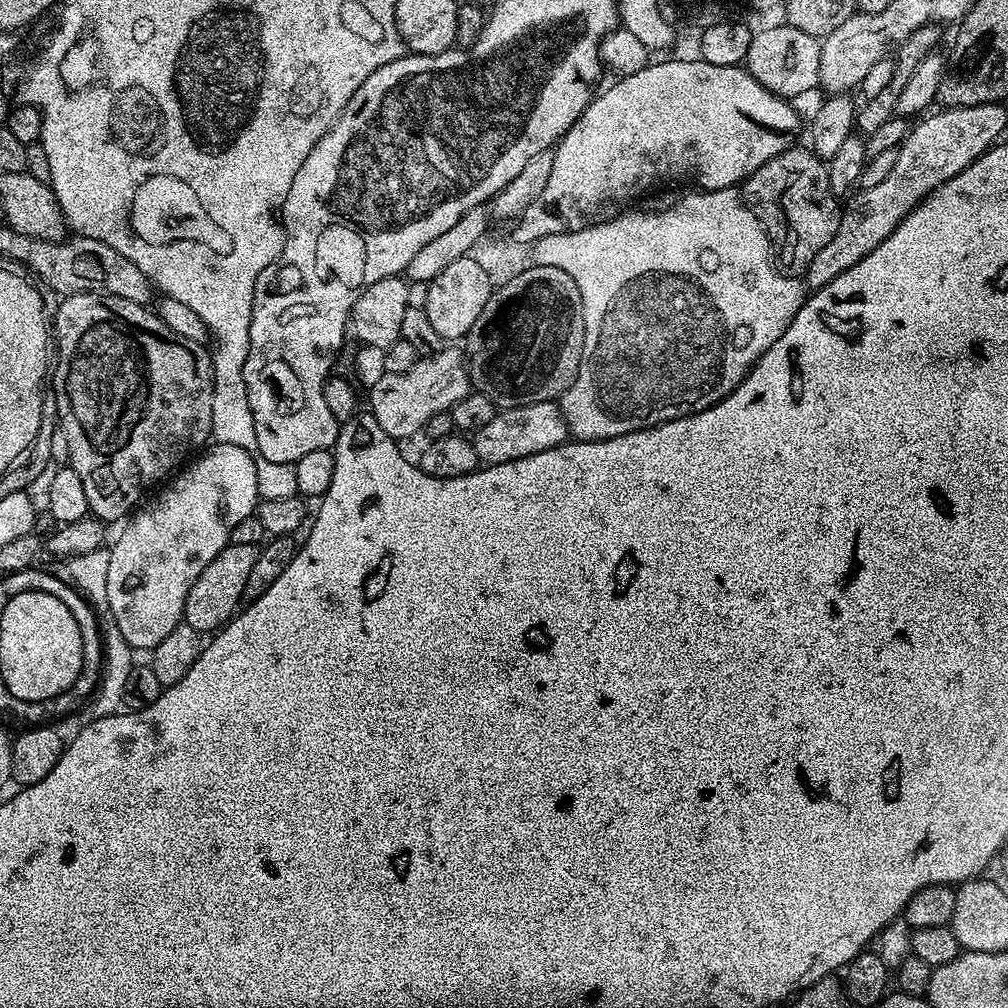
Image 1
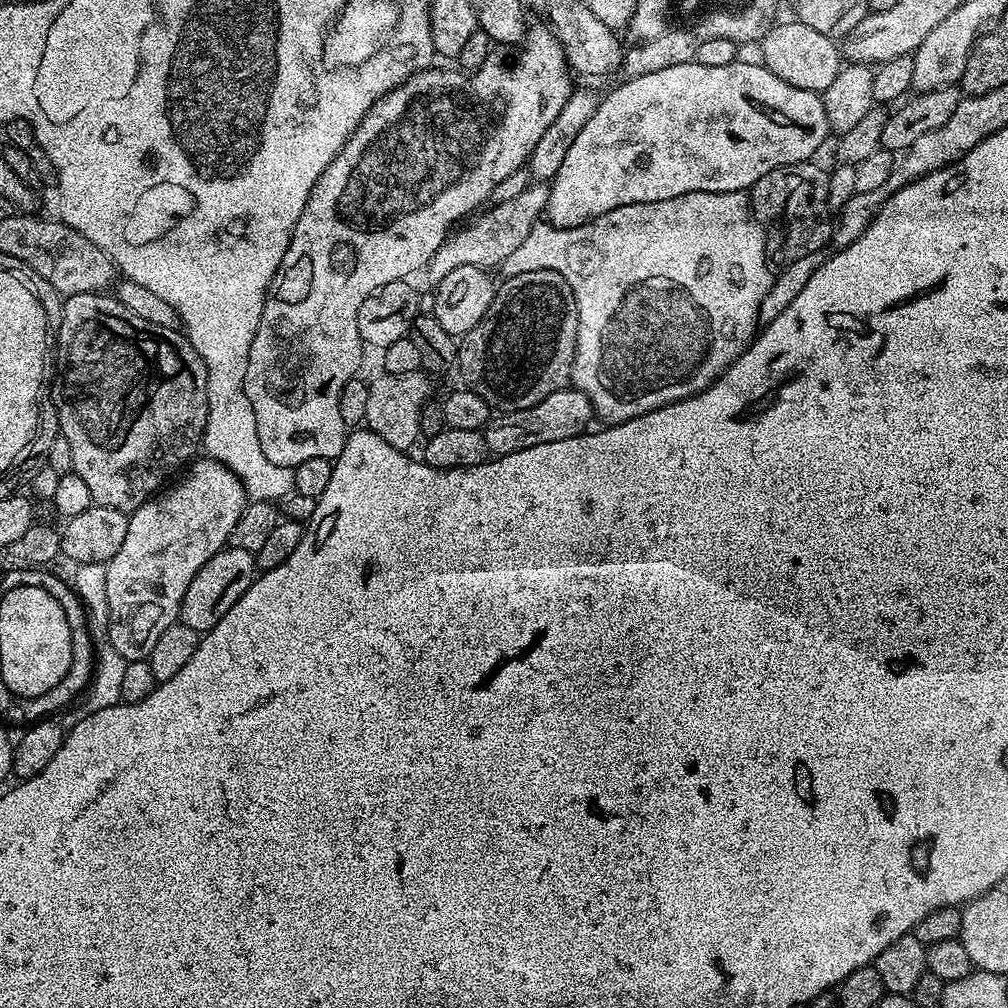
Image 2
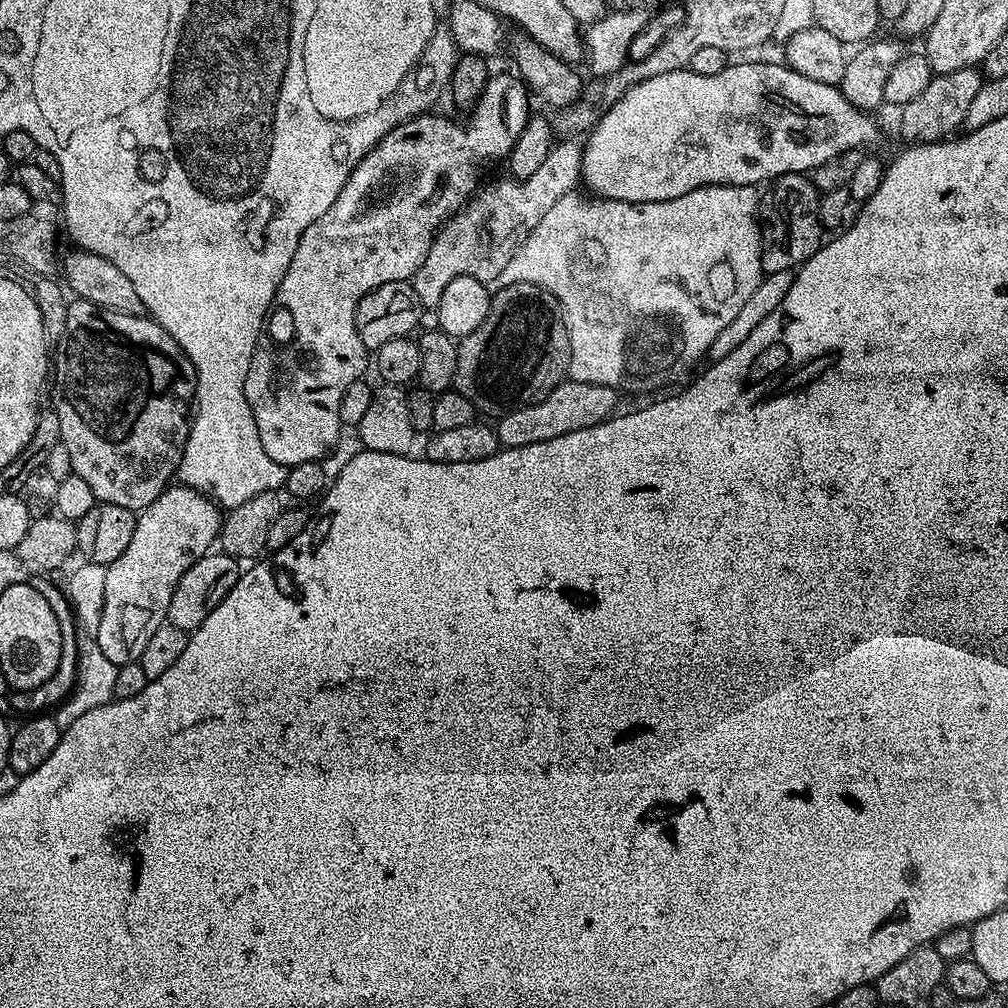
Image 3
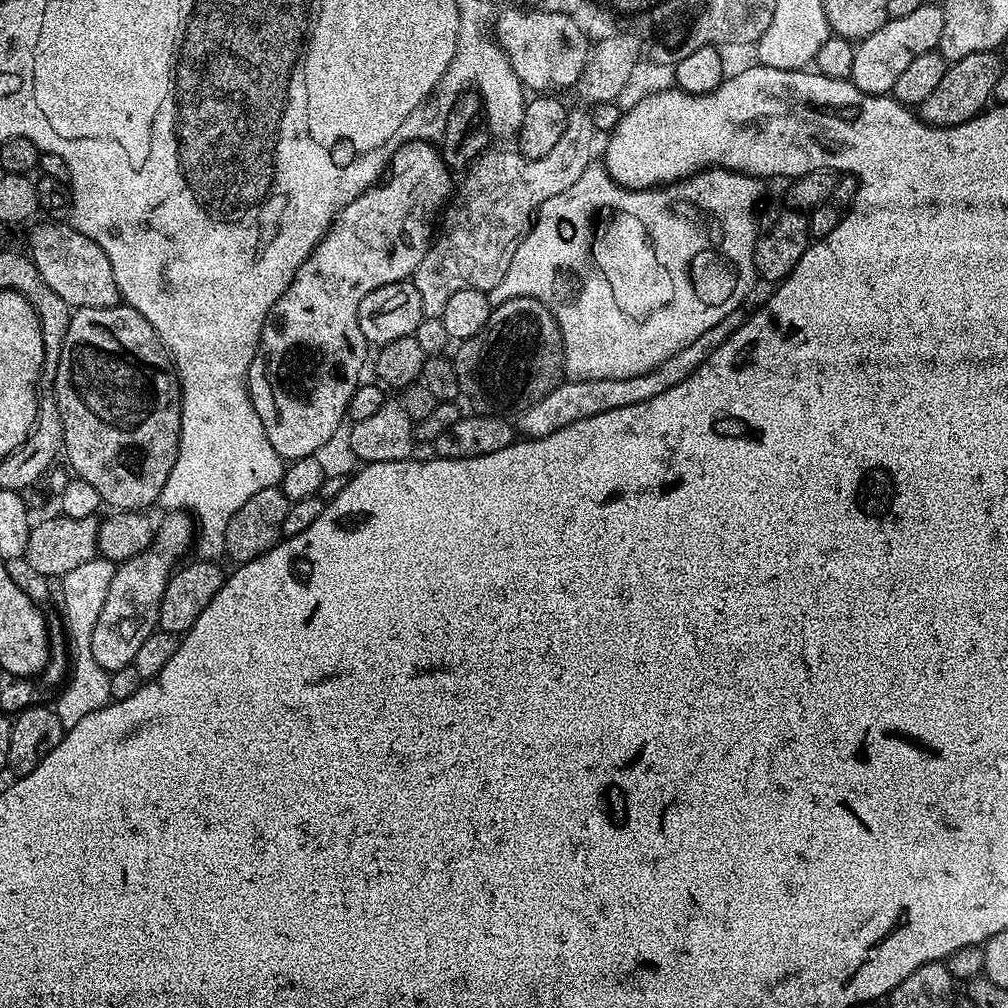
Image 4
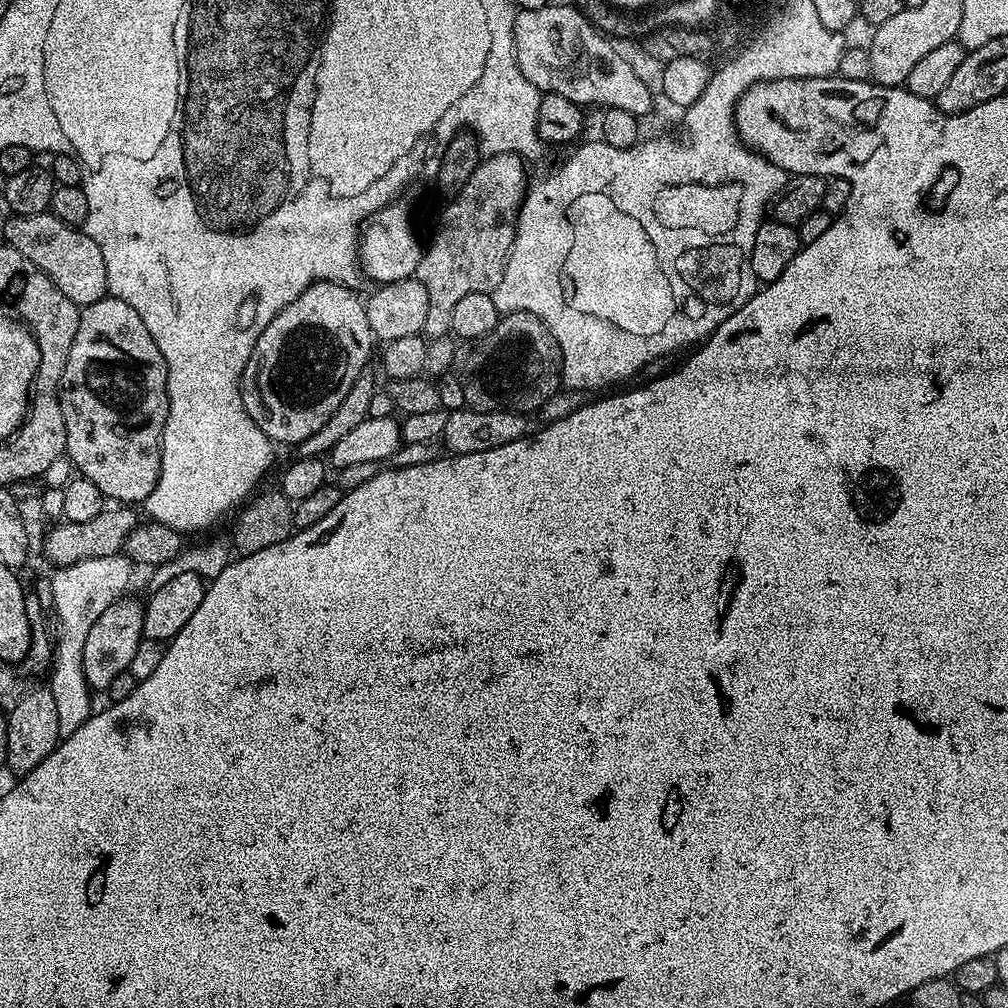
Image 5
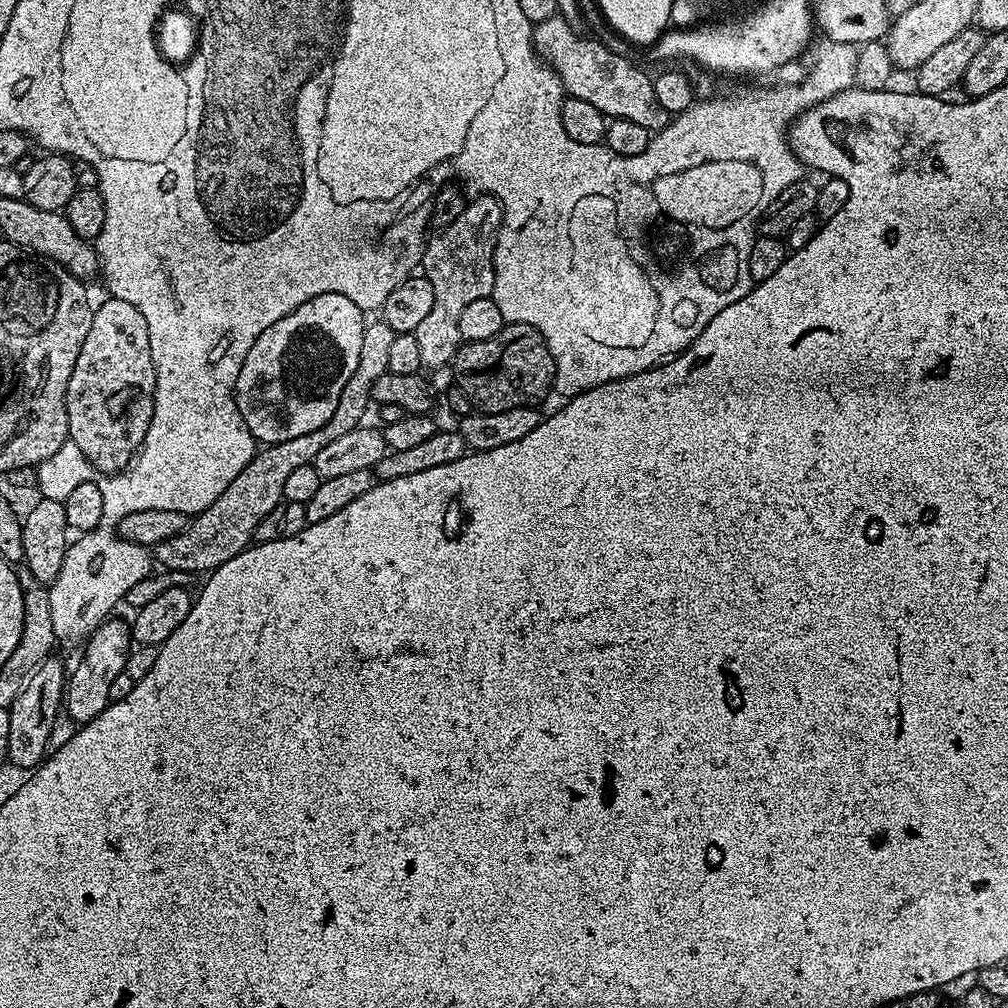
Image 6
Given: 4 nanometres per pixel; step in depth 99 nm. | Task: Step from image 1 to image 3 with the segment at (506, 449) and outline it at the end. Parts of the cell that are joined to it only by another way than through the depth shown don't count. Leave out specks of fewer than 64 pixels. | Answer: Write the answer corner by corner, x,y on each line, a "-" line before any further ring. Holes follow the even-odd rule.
568,378
549,396
542,398
542,402
499,417
494,424
496,436
505,448
530,446
534,442
550,442
550,438
562,438
562,434
586,430
586,426
598,426
603,420
609,419
617,411
616,396
617,389
610,386
587,384

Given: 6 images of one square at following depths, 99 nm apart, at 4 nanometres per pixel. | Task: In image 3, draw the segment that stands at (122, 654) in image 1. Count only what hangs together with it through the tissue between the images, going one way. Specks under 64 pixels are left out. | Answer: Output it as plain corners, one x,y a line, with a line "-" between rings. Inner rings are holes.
87,562
81,565
81,568
74,569
68,576
68,600
76,615
76,684
68,699
54,712
55,722
61,730
78,722
78,718
82,718
82,714
87,714
89,710
98,710
98,706
112,703
114,682
118,679
118,665
110,662
110,658
102,654
102,646
98,646
98,622
102,622
102,606
106,598
106,567

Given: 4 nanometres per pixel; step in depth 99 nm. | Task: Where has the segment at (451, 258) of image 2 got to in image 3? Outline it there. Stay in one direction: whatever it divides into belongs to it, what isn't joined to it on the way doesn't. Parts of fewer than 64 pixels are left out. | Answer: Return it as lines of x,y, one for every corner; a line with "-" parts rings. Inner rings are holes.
561,139
553,143
550,154
546,154
546,162
542,162
542,167
530,174
530,178
503,178
493,184
485,183
457,212
453,212
432,239
422,266
410,281
420,299
421,309
436,308
438,302
442,302
442,290
446,290
454,278
469,276
485,282
496,281
534,226
542,222
542,214
581,183
583,157
579,139

